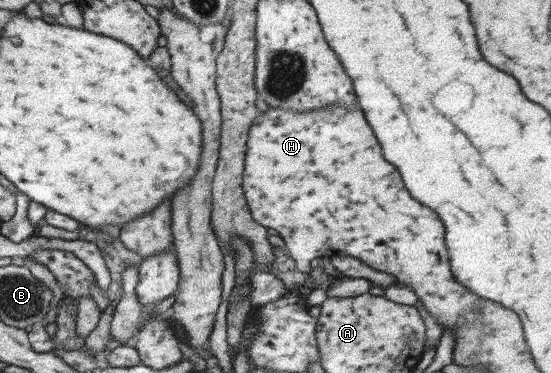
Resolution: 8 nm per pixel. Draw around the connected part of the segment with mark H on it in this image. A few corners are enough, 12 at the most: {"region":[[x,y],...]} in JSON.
{"region":[[268,106],[241,188],[296,270],[355,257],[453,337],[480,297],[360,109]]}

